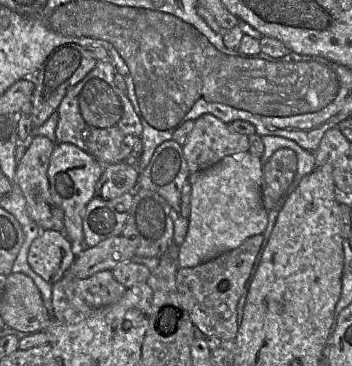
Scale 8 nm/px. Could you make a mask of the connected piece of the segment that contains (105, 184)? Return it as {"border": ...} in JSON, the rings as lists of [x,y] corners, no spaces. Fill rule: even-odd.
{"border":[[[125,162],[105,165],[96,183],[95,195],[103,200],[115,199],[138,187],[139,172]]]}

